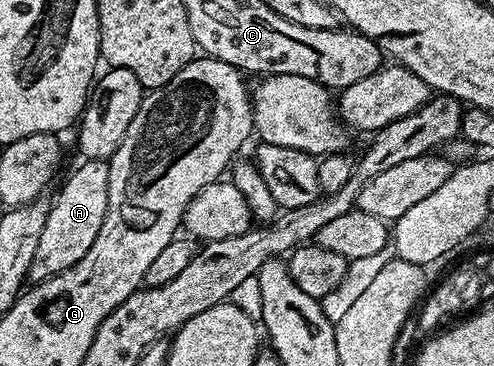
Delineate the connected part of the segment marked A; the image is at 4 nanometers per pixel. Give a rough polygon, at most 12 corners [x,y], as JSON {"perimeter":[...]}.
{"perimeter":[[84,159],[51,200],[28,274],[70,269],[106,221],[109,160]]}

